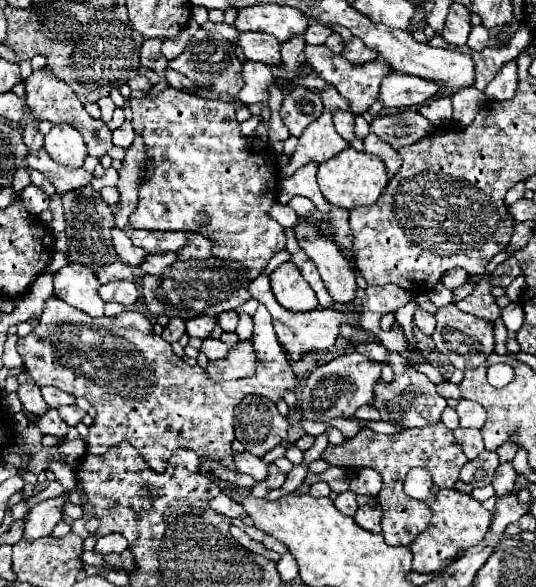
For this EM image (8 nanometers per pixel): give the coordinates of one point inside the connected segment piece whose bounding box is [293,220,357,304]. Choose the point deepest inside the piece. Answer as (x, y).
(339, 279)

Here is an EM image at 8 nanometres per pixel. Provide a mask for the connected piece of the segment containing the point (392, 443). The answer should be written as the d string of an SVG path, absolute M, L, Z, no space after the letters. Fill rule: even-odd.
M443 424L407 428L407 430L403 430L399 434L391 434L391 436L375 434L369 428L365 428L355 438L345 440L341 446L329 444L323 454L323 460L327 460L331 466L341 466L341 468L367 466L381 474L381 478L383 478L383 488L379 494L381 508L383 508L381 528L383 528L385 542L389 542L391 546L409 546L415 540L415 536L421 534L425 530L425 526L429 526L429 520L431 520L431 512L427 510L427 506L405 494L403 480L405 480L407 472L411 468L419 468L419 466L427 468L433 474L433 482L437 486L453 488L453 484L459 478L461 466L467 462L461 446L455 442L453 432Z

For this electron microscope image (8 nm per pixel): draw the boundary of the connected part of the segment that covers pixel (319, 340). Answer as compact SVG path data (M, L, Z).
M261 274L259 278L255 278L249 286L249 292L253 298L257 298L261 304L267 306L267 310L271 312L273 316L273 324L275 324L275 332L277 332L277 338L283 346L283 350L289 354L291 360L299 360L299 356L303 352L309 352L309 350L329 350L337 336L339 336L339 328L341 324L355 324L359 320L359 310L351 304L347 306L345 310L333 310L333 308L317 308L317 310L309 310L305 314L293 314L291 310L287 312L275 298L273 298L273 292L271 292L271 286L269 286L269 278L265 274Z

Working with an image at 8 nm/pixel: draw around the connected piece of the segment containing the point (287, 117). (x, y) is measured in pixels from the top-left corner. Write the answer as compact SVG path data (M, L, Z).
M297 86L295 90L285 94L281 104L281 120L289 128L291 136L301 136L303 128L319 118L323 112L323 104L317 92Z

